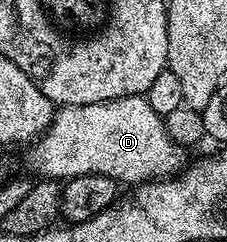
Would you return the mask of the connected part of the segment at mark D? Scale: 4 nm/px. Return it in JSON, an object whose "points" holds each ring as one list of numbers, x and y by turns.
{"points":[[128,95,106,103,92,103,78,107,61,107,54,114,53,123,32,148,29,167,41,179,68,181,80,175,111,177,118,185,152,183,154,179,168,179,186,166,186,148,177,143,165,130,164,118,151,109,144,95]]}

